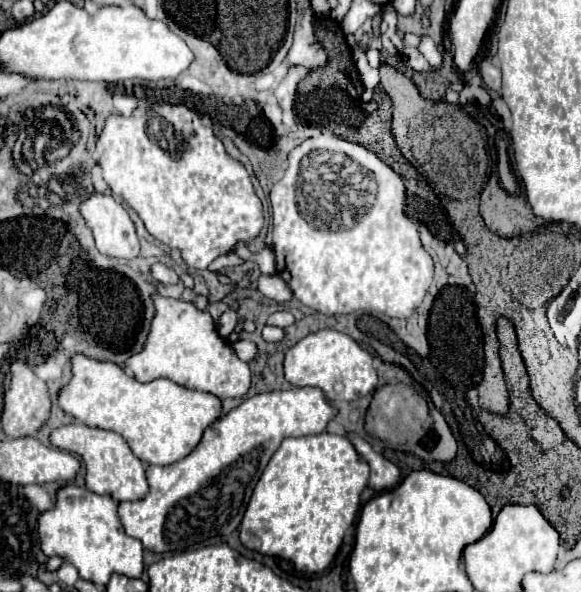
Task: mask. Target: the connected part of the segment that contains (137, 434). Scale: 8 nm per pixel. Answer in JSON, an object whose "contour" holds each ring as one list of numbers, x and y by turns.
{"contour":[[75,352,71,380,59,390,59,408,77,422,113,430,123,436,131,452,147,464,173,464,185,458,201,440,203,430,221,414,221,400,213,394,189,390,171,380,139,382,115,362]]}

